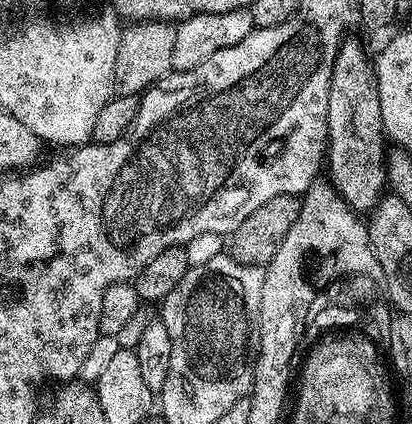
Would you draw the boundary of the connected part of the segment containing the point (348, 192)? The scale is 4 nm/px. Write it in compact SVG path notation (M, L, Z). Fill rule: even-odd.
M342 40L337 46L337 58L333 64L327 99L327 124L329 125L328 180L350 209L372 210L381 199L387 185L385 176L387 138L381 128L377 71L371 60L371 53L369 57L368 51L357 41Z

